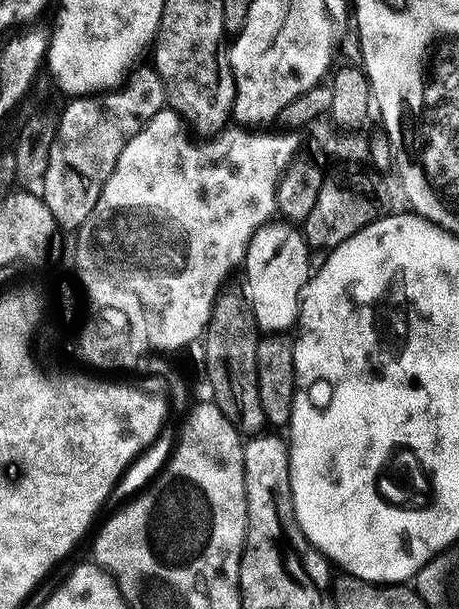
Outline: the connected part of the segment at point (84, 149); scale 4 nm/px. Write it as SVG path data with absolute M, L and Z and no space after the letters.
M137 65L130 70L127 78L116 89L105 89L100 93L73 97L68 100L65 108L60 108L58 131L55 133L54 144L51 145L50 160L47 161L46 179L42 183L41 198L44 199L47 209L51 209L53 222L58 228L73 227L79 229L91 217L107 179L111 177L119 161L119 153L155 117L155 113L166 110L167 96L165 86L161 80L161 73L156 66L141 67Z

